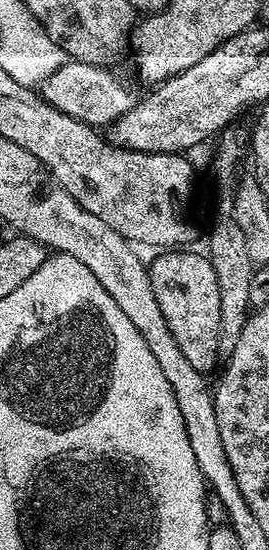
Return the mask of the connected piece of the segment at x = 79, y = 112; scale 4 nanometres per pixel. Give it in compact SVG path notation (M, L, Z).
M68 60L53 76L49 76L41 83L41 97L53 108L81 120L85 124L96 128L110 127L125 112L129 112L137 101L134 94L117 75L114 69L106 66L94 66L84 62Z

